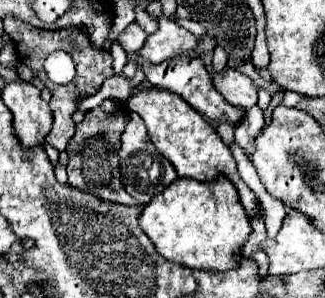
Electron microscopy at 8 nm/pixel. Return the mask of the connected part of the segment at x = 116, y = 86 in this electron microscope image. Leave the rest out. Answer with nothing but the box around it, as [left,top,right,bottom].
[78,64,144,112]

